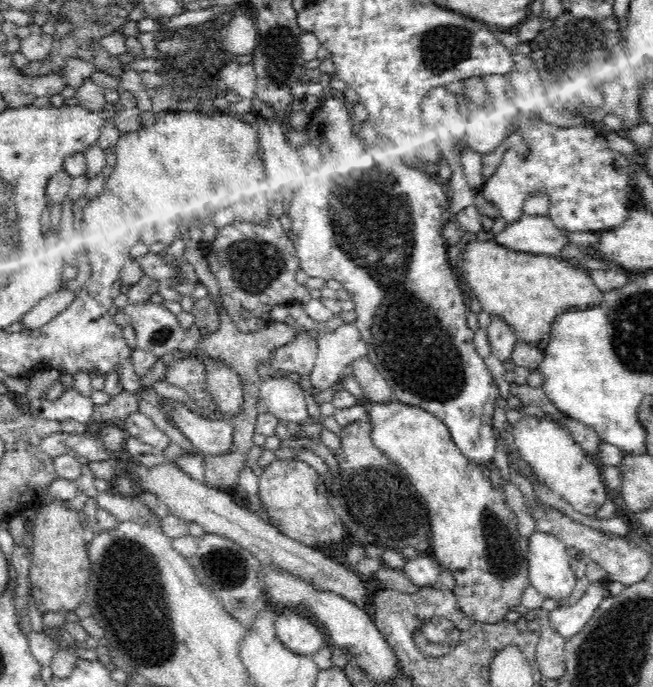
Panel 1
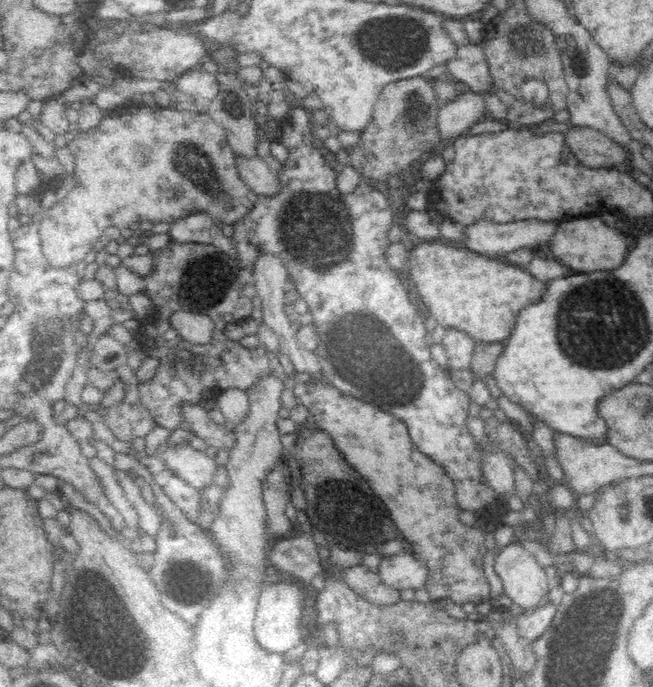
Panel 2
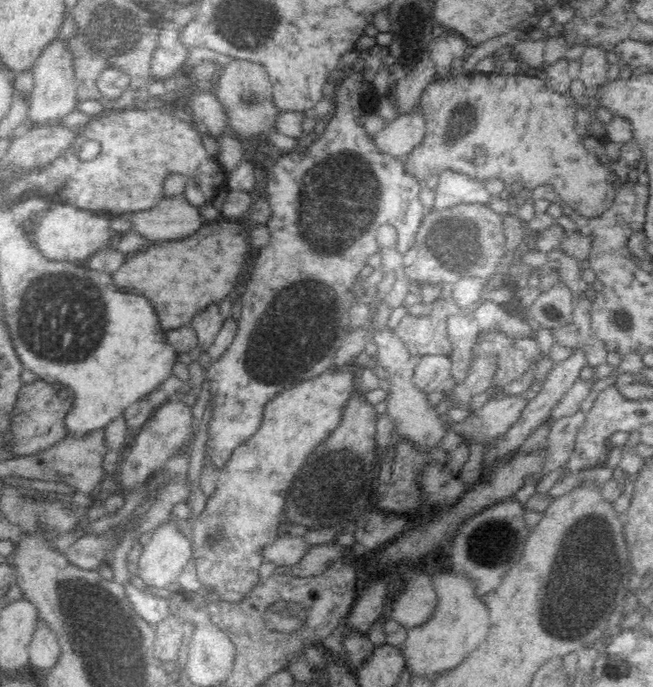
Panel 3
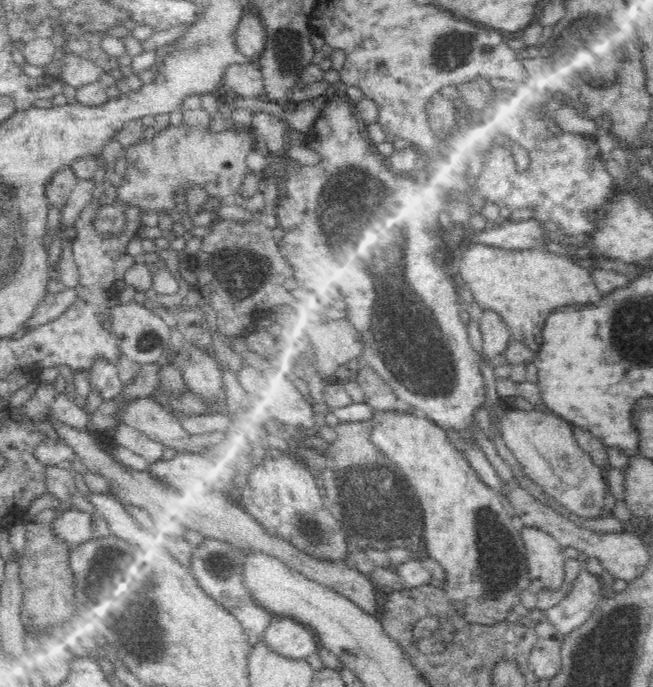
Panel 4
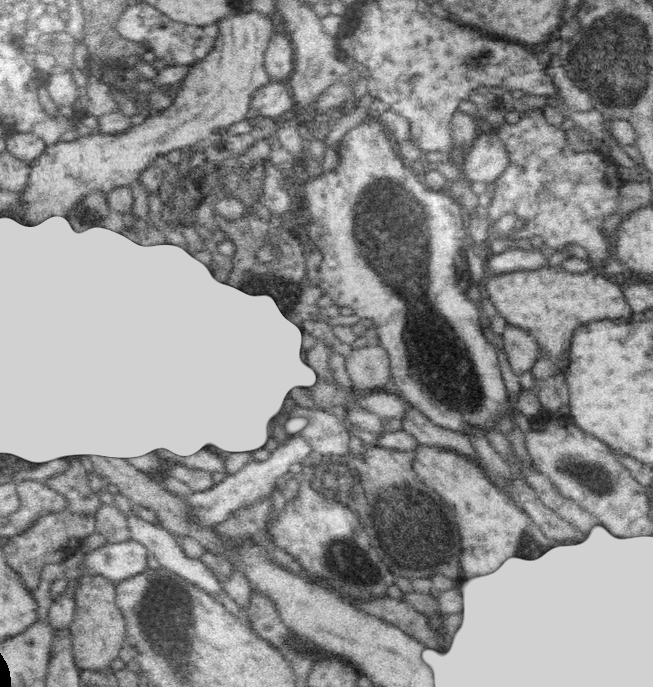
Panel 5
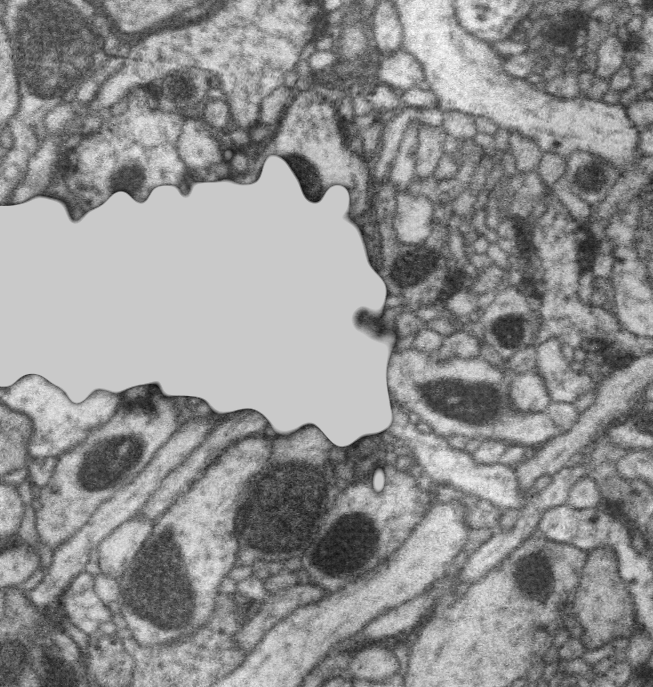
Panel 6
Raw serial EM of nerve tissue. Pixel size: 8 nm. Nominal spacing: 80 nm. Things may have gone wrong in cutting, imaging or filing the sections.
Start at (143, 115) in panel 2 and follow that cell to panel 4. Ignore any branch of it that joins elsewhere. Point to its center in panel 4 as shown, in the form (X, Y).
(158, 170)

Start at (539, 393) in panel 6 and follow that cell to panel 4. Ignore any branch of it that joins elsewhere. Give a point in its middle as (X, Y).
(145, 415)

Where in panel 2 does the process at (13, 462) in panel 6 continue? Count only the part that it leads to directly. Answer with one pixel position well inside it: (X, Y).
(641, 425)

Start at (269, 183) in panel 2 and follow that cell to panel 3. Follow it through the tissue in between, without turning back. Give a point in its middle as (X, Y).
(399, 139)

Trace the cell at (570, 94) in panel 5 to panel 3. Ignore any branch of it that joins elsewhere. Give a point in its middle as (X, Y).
(169, 55)

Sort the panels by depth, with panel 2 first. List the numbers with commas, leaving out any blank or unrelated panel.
2, 3, 1, 4, 5, 6

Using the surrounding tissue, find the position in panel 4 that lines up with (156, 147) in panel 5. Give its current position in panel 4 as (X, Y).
(129, 119)

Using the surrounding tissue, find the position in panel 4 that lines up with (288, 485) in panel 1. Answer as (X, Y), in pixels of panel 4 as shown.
(283, 483)

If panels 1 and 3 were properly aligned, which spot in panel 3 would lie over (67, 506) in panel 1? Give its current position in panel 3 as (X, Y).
(649, 478)

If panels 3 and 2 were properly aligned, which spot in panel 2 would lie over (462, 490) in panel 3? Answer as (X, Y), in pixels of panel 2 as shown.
(214, 526)

